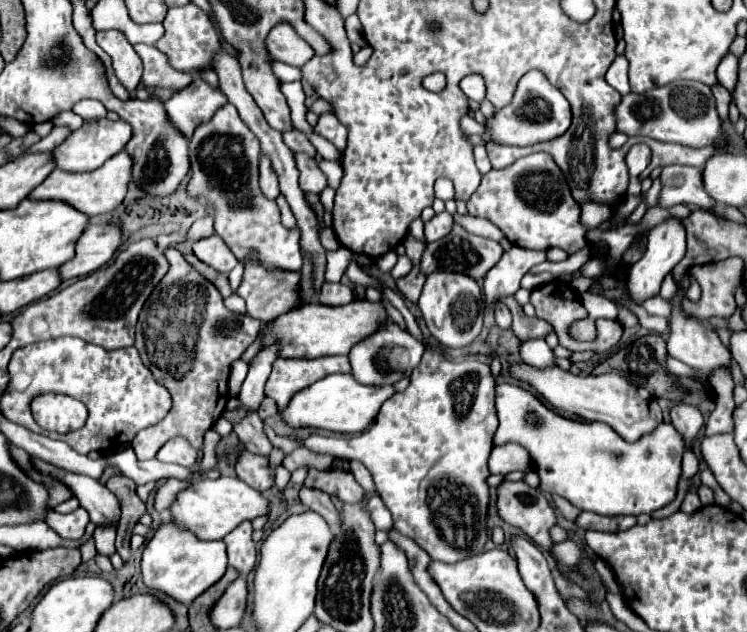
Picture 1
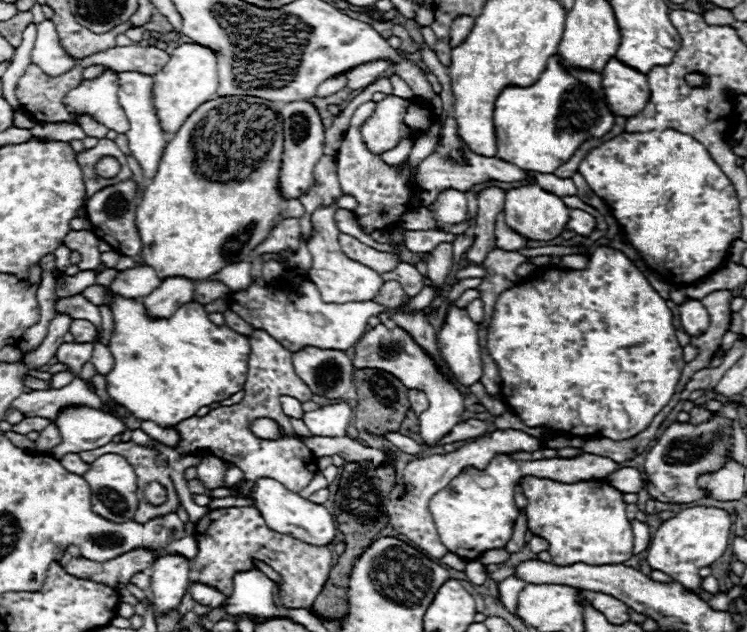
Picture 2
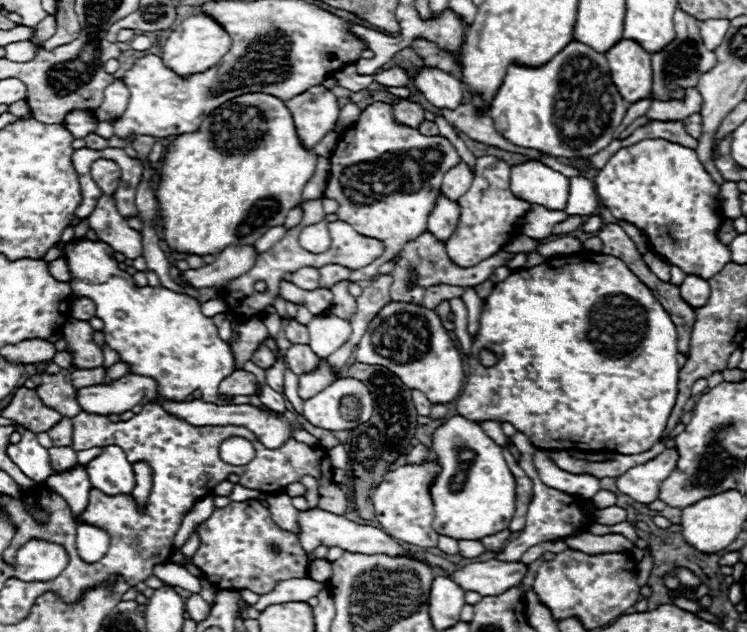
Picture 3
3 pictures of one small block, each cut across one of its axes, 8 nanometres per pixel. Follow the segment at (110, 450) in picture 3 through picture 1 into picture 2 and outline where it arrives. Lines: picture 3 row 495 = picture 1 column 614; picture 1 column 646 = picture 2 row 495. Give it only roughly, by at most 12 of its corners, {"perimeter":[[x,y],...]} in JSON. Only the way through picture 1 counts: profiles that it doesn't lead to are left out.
{"perimeter":[[104,454],[84,474],[92,510],[110,522],[134,520],[136,474]]}

